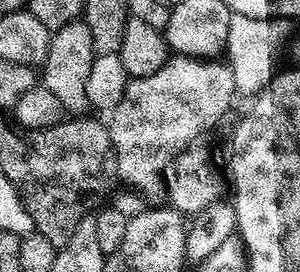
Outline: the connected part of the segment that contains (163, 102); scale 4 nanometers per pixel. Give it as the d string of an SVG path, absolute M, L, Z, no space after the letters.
M173 55L159 67L159 71L146 77L134 77L126 85L123 99L119 99L107 121L117 173L123 180L131 185L151 184L164 169L166 172L172 166L184 149L200 138L197 136L204 129L213 129L224 119L237 93L237 84L232 64L225 62L224 65L219 60Z

